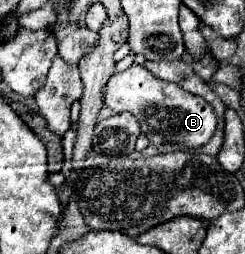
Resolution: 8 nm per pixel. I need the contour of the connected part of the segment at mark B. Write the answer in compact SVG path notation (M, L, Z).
M132 65L126 71L116 71L106 83L104 103L114 113L130 111L134 117L138 117L144 135L156 145L170 141L186 147L200 147L210 141L216 129L216 115L202 97L196 97L174 83L154 77L142 65Z

